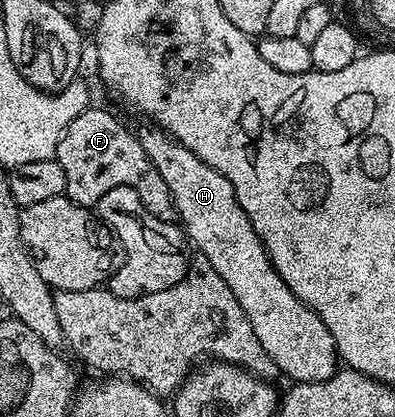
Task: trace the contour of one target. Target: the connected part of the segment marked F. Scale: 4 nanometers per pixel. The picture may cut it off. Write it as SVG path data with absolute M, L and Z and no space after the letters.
M87 106L62 136L56 159L64 170L66 179L66 197L82 208L93 209L116 186L128 186L140 194L140 202L152 214L152 218L160 218L160 222L175 223L178 211L172 198L172 190L168 190L164 178L156 171L156 166L144 154L144 146L140 146L137 135L129 132L116 117L102 108Z

